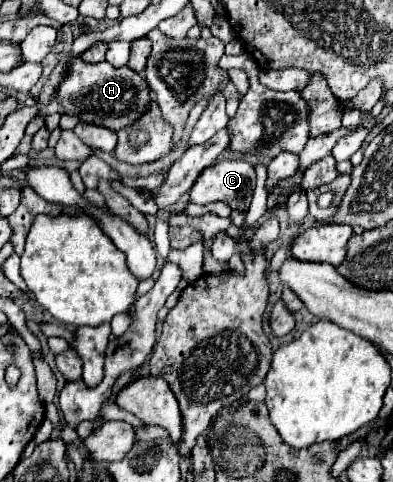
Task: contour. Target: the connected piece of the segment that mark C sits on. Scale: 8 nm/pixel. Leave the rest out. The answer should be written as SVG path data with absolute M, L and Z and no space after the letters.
M228 158L228 160L220 160L216 166L210 166L206 168L200 178L196 180L196 184L192 186L190 190L190 202L194 204L210 204L210 202L226 202L232 210L248 210L250 202L252 202L252 192L254 192L254 186L256 186L256 172L254 168L244 162L244 160L234 160L234 158Z

